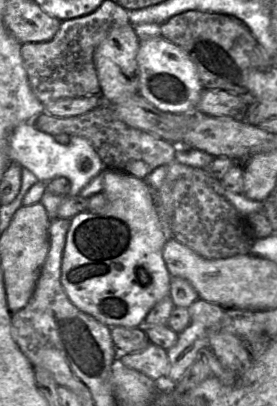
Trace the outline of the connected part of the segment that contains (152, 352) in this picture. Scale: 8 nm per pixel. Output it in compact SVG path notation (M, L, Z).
M151 342L143 350L121 353L119 359L125 366L135 369L153 380L167 376L169 371L167 351Z

